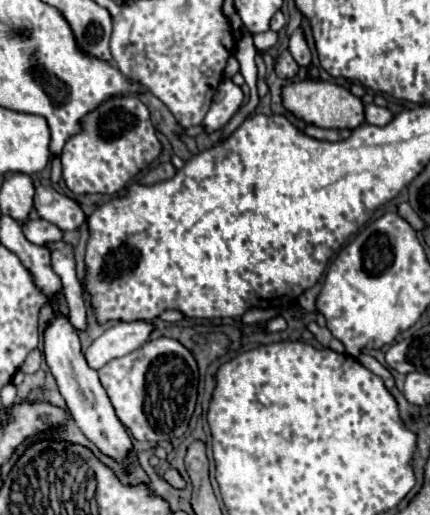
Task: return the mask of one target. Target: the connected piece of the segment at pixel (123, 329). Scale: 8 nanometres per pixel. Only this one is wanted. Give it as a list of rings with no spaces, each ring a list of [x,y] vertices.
[[[134,321],[134,323],[116,323],[114,327],[106,329],[86,351],[86,363],[92,369],[100,369],[102,365],[106,365],[108,361],[116,359],[116,357],[124,357],[128,353],[132,353],[134,349],[138,349],[140,345],[146,343],[148,335],[152,331],[150,323],[144,321]]]

